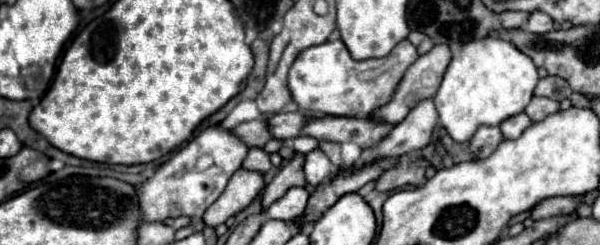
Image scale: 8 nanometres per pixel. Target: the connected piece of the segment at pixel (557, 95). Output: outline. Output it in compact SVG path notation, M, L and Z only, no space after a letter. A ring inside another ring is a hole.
M545 77L535 87L535 97L549 97L555 101L563 101L571 95L571 87L561 77Z

